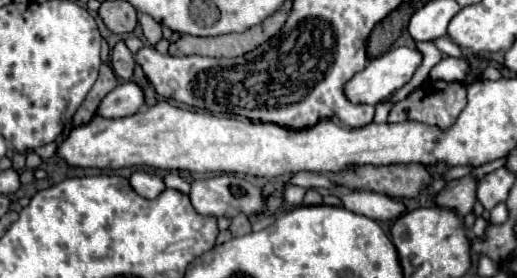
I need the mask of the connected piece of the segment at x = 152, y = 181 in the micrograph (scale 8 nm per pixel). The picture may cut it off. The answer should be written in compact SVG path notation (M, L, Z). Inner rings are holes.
M135 171L129 177L129 183L131 183L133 191L145 199L155 199L165 189L165 183L159 175L145 173L145 171Z

